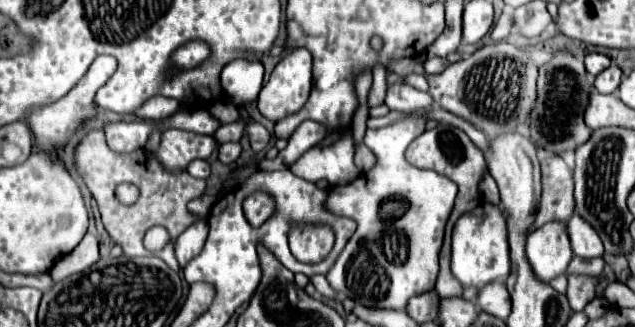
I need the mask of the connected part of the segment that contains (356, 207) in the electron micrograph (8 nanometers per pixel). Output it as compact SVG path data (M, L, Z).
M431 107L417 109L387 127L367 129L365 145L375 153L377 165L353 183L329 189L327 203L331 209L355 219L359 225L331 271L325 273L339 299L349 297L371 309L403 311L411 297L433 291L435 287L439 273L437 255L443 245L445 223L455 205L457 185L405 159L409 143L425 131L429 111Z

